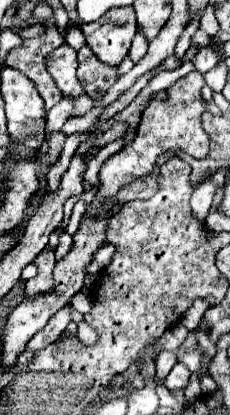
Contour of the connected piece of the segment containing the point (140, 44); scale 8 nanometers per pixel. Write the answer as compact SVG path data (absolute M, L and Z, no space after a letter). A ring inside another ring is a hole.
M136 32L136 36L134 36L134 40L132 40L132 48L130 48L130 58L134 60L134 62L138 62L144 54L146 54L146 50L148 50L148 40L146 40L146 36L142 34L142 32Z

